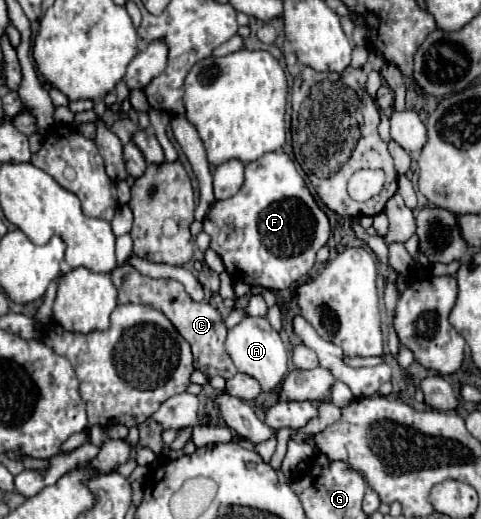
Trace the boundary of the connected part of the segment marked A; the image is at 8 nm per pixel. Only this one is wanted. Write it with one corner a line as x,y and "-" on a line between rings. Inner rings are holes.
261,317
243,319
239,325
229,329
225,347
227,347
229,357
235,363
237,371
257,379
265,393
271,393
275,387
279,387
279,383
283,383
283,379
287,375
289,353
287,353
285,343
281,341
279,333
271,327
271,323
267,319
261,319

